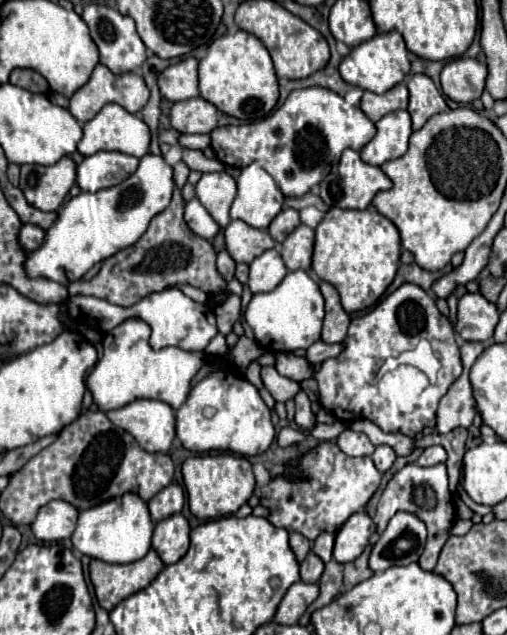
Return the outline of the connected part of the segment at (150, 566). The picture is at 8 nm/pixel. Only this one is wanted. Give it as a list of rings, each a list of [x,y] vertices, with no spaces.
[[[150,550],[142,560],[130,564],[108,564],[102,560],[90,562],[90,580],[102,608],[112,610],[124,598],[146,588],[164,568],[156,550]]]

